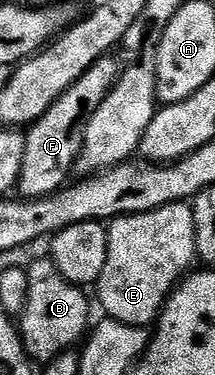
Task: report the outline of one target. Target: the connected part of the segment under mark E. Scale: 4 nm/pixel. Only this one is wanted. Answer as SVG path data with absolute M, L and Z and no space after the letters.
M189 202L118 216L108 227L108 261L96 284L99 305L109 318L124 325L149 328L174 288L195 266L197 254L196 221Z

